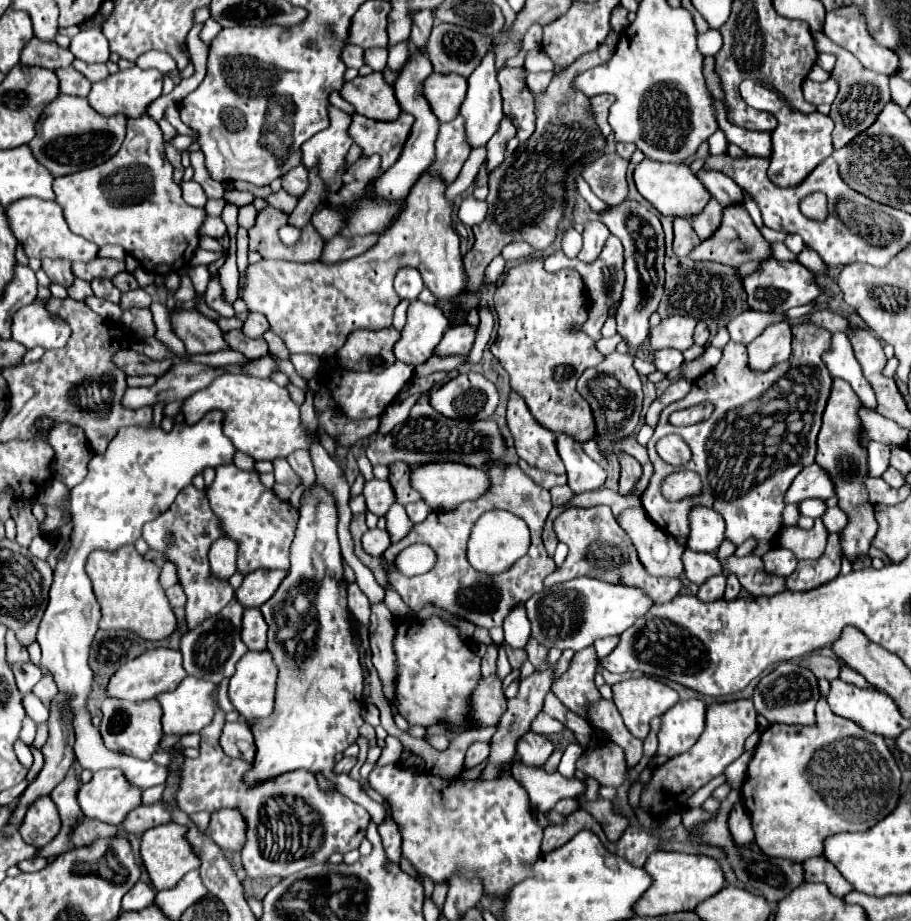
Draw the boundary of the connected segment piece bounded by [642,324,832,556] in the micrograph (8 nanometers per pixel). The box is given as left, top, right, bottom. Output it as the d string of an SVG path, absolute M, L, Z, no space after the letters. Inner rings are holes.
M796 324L796 326L792 326L792 356L768 372L752 372L748 368L746 346L736 344L736 342L728 342L728 346L724 348L722 360L710 372L706 372L704 376L700 376L694 382L690 394L686 398L670 404L662 412L660 422L654 430L654 436L648 442L648 454L650 454L650 460L654 464L654 476L650 480L650 486L642 494L642 506L644 506L646 514L652 518L652 522L656 522L656 526L660 526L664 532L668 532L672 536L688 536L690 534L688 514L690 514L692 506L700 504L704 508L716 510L724 518L726 538L730 542L742 544L750 536L754 536L758 540L758 548L754 550L756 556L762 556L770 550L770 544L776 542L780 528L782 528L784 492L788 490L788 486L792 484L796 474L806 464L812 464L814 456L816 456L816 436L818 436L818 430L822 424L822 412L824 412L826 400L828 400L830 390L832 390L832 376L822 362L822 354L830 350L830 344L832 344L832 332L828 332L826 328L820 328L814 324ZM702 400L710 400L716 404L714 414L706 422L700 422L696 426L686 426L686 428L676 428L668 422L668 416L672 412L688 408L688 406L692 406L692 402L702 402ZM666 434L680 434L684 438L684 442L692 448L692 460L690 460L690 464L686 464L682 468L694 470L700 474L702 496L688 498L682 502L668 502L662 496L660 486L662 486L664 478L678 470L676 466L666 464L654 448L656 440L666 436Z

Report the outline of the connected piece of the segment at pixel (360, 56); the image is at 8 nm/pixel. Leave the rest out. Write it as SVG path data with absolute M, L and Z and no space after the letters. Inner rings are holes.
M346 46L344 52L342 52L342 60L346 62L348 68L362 68L366 62L364 62L364 50L360 46Z

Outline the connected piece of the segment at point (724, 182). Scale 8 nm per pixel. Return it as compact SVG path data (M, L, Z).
M702 168L696 172L696 176L704 184L704 188L710 192L710 196L714 196L722 206L742 202L740 186L732 178L720 174L718 170L704 170Z

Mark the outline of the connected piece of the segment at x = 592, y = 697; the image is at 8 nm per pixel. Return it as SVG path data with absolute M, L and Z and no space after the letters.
M588 646L588 650L580 650L574 654L570 668L552 684L552 692L556 698L574 714L584 716L590 704L598 702L600 690L594 684L594 674L598 668L596 650Z

